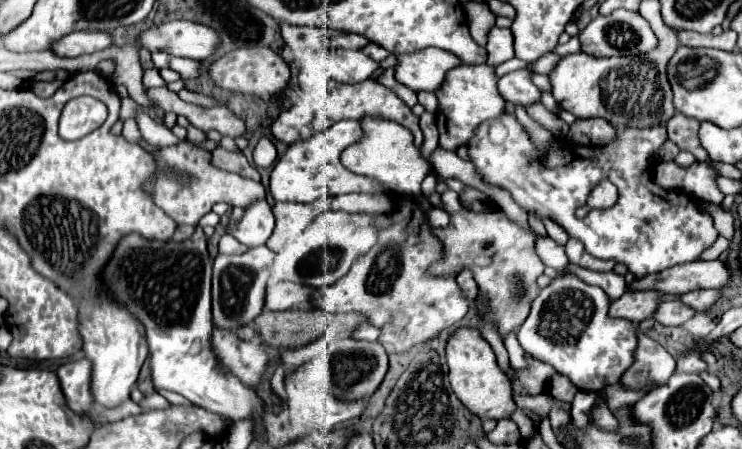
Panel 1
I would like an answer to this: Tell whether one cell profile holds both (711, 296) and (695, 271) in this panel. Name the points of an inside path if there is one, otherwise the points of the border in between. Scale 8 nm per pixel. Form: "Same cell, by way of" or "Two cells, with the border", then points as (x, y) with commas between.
Two cells, with the border (679, 297), (682, 294), (685, 294), (686, 292), (691, 292), (692, 290), (701, 290), (704, 288), (719, 290)

